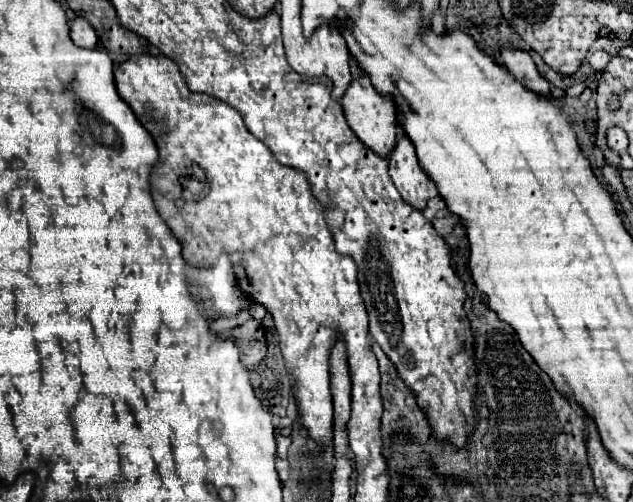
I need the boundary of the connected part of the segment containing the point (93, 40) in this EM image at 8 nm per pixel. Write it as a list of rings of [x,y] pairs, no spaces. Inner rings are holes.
[[[75,17],[71,21],[71,39],[75,45],[85,47],[85,49],[95,49],[97,45],[97,31],[81,17]]]

